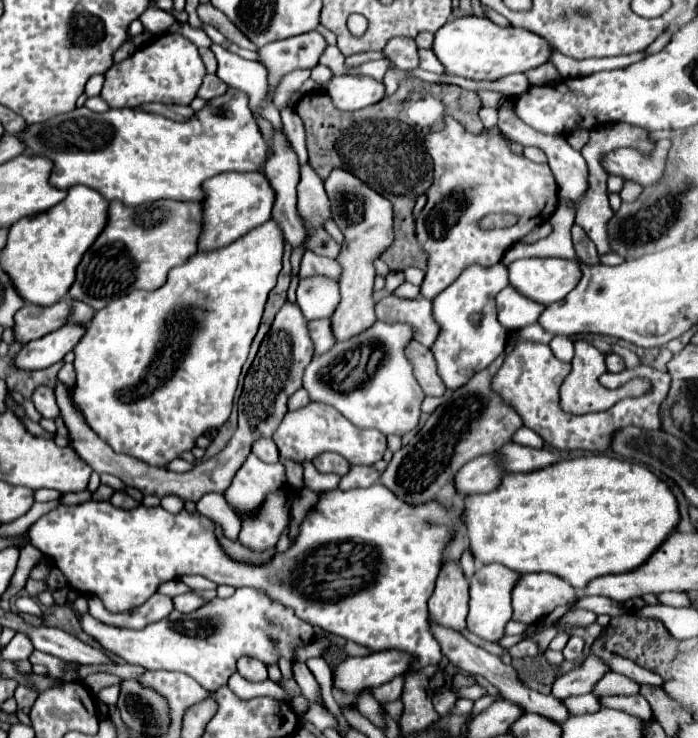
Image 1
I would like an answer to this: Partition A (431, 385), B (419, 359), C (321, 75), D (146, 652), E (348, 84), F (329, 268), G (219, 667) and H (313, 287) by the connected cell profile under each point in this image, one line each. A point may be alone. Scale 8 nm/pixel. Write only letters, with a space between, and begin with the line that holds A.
A B
C
D G
E
F
H

